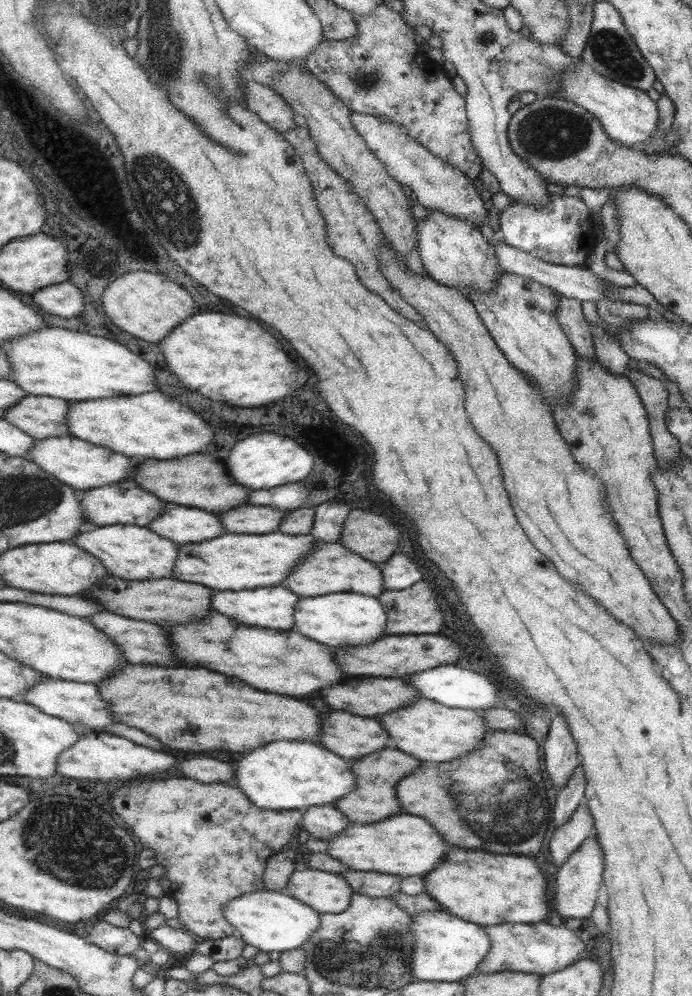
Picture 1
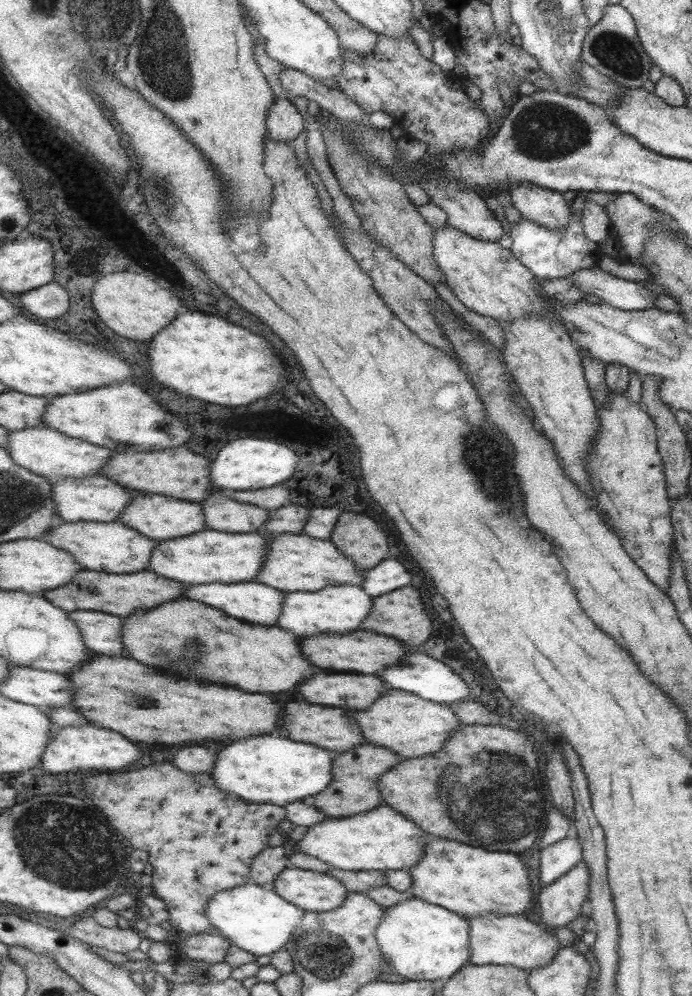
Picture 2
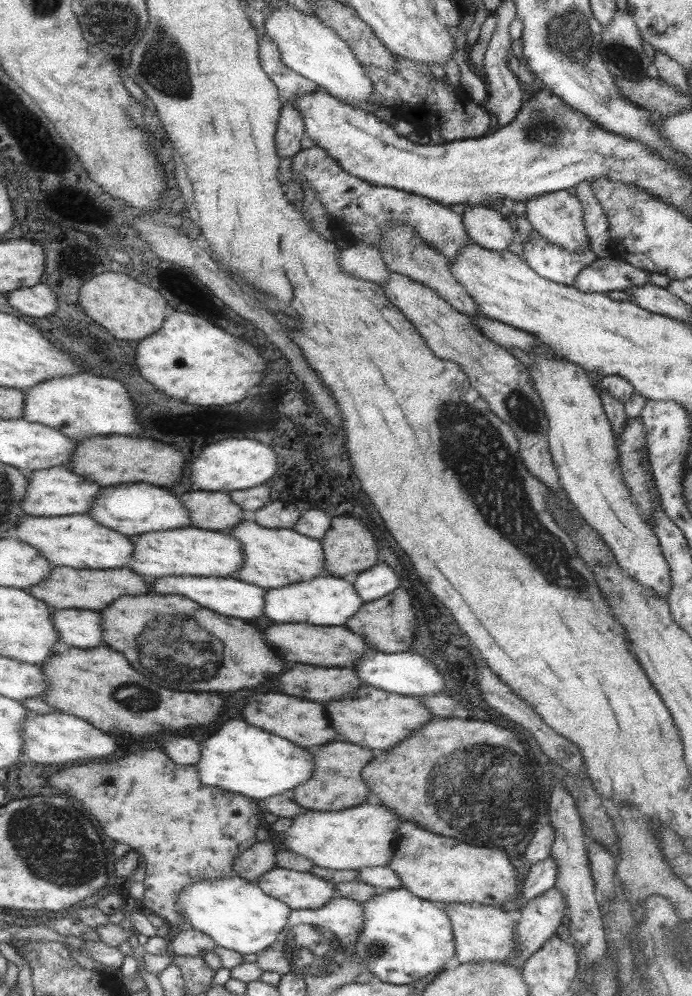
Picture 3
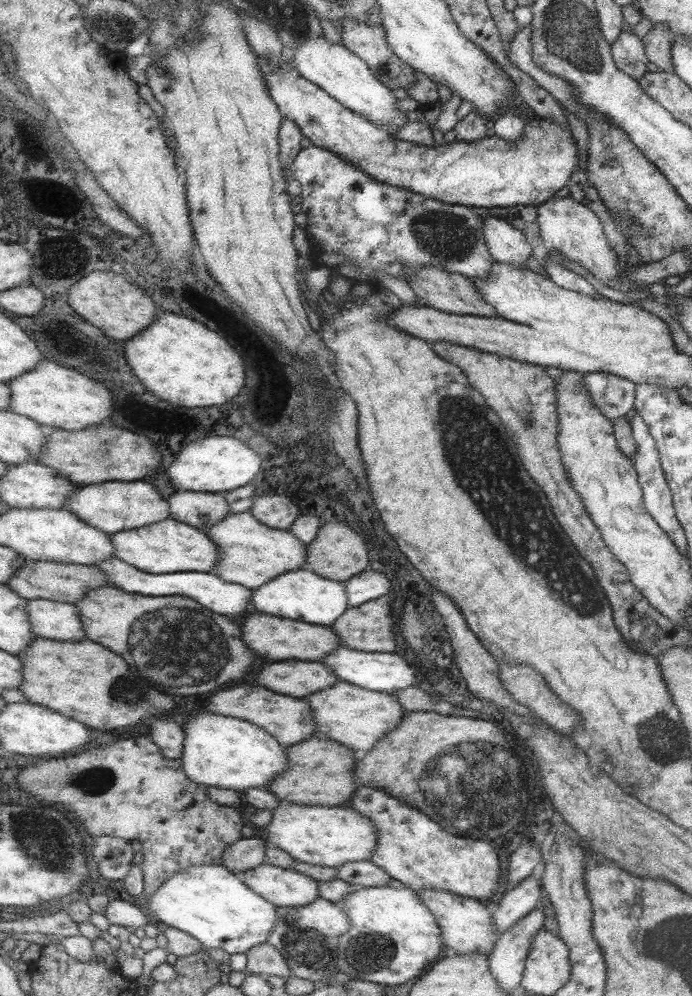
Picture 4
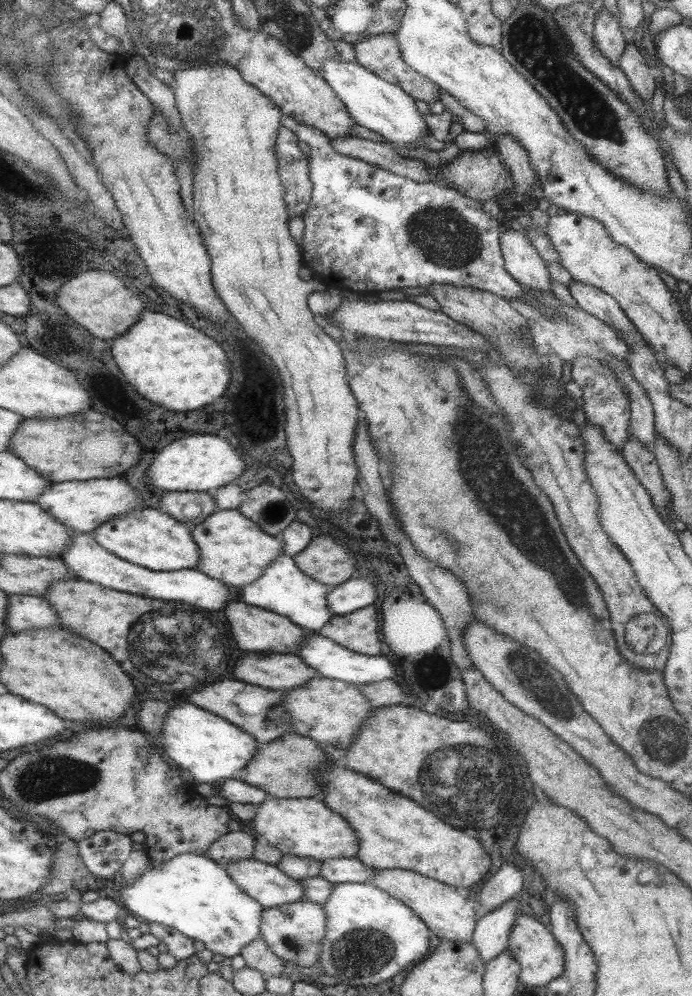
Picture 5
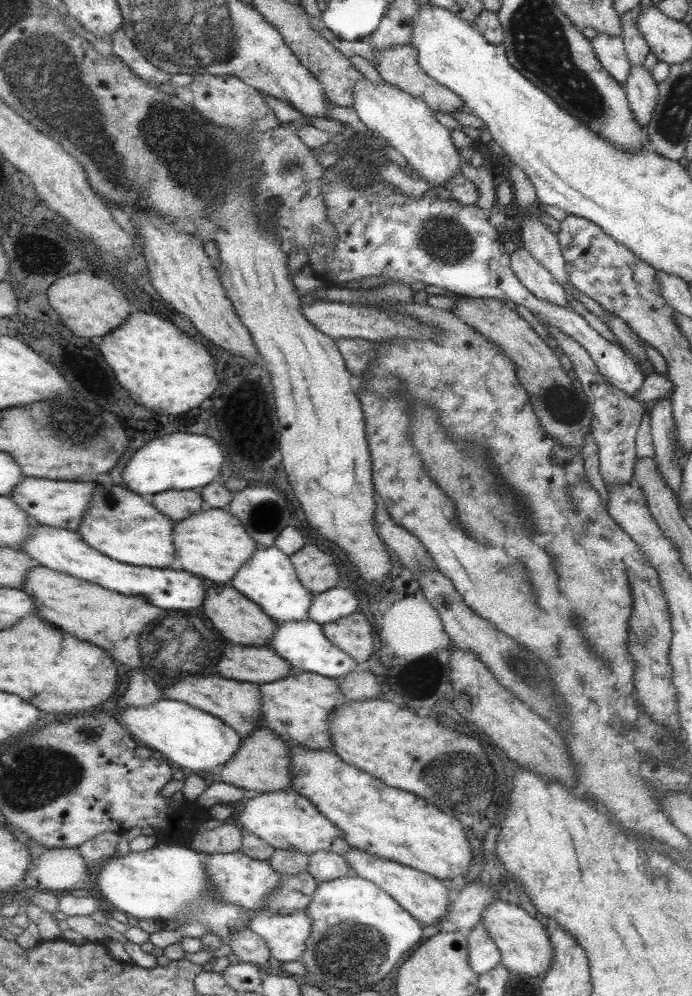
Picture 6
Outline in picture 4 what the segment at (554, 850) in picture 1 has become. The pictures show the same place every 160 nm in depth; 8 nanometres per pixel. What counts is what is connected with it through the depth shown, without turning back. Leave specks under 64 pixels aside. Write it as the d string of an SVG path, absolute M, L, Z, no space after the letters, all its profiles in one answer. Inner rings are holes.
M529 875L507 894L503 894L492 914L492 923L497 936L504 933L511 925L523 918L529 911L539 905L538 899L544 895L540 880Z

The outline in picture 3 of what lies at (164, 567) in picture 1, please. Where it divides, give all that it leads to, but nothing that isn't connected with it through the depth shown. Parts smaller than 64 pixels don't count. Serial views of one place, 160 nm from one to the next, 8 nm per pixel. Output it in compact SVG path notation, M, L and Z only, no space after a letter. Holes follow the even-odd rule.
M27 514L16 526L19 539L32 544L55 567L113 570L131 564L134 542L132 537L118 533L97 522L90 514L71 516L35 516Z

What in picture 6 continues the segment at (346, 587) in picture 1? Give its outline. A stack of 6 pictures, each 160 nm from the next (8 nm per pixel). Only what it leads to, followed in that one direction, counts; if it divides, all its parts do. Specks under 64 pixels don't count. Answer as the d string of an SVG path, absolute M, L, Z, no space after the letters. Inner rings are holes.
M214 508L211 510L203 510L182 520L175 528L175 544L177 547L177 558L181 560L179 566L183 566L183 570L197 576L203 576L215 583L229 583L241 571L241 567L247 564L254 554L262 548L262 546L251 536L248 529L233 513L226 509Z

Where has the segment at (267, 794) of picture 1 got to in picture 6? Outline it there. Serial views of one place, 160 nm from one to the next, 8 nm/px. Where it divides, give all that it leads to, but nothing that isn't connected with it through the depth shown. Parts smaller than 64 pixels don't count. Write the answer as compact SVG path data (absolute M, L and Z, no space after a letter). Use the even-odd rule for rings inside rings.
M163 699L149 706L122 707L120 713L125 728L141 746L157 750L167 757L174 767L181 767L185 772L213 772L229 765L242 747L244 738L220 717L194 707L185 701Z

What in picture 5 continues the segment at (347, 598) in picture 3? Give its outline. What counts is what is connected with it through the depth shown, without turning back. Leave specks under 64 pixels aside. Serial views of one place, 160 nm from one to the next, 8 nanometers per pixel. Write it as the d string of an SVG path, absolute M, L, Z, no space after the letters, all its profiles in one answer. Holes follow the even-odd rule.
M282 554L272 562L259 580L241 587L240 597L237 599L289 617L295 624L301 625L308 631L320 631L335 615L329 607L327 597L334 588L335 585L326 585L312 576L307 576L301 571L294 557Z

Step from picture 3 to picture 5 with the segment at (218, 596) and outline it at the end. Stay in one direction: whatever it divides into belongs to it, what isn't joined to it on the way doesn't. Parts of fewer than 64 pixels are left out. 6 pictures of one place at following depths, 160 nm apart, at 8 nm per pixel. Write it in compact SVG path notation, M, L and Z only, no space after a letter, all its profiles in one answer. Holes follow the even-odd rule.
M76 533L70 541L70 548L53 557L65 561L77 578L102 584L119 592L130 592L144 597L159 598L159 600L181 600L205 610L209 608L216 611L224 610L230 602L237 599L229 585L199 570L154 572L152 569L123 560L103 548L91 533Z

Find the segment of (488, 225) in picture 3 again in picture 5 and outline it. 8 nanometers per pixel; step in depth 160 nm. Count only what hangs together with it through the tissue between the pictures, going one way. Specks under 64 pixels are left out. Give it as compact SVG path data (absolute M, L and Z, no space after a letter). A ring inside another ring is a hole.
M509 229L499 236L504 268L513 280L521 286L537 290L537 292L551 292L548 269L545 262L537 255L535 247L531 245L527 233L523 230Z

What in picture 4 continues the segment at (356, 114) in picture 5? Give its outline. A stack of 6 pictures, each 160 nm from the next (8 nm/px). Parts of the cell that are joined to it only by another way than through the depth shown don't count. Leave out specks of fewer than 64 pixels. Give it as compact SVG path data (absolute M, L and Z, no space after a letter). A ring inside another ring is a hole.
M319 37L305 41L290 55L301 76L325 89L325 92L336 97L347 108L380 124L382 128L387 128L388 124L394 124L400 128L409 122L405 113L395 109L397 99L393 97L391 88L377 78L369 65L360 56L357 56L357 53L350 51L343 42L334 44L324 37Z

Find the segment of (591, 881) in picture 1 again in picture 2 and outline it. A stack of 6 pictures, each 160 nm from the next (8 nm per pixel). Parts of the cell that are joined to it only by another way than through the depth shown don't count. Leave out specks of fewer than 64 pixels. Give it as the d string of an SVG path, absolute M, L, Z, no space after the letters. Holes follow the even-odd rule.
M581 860L551 884L541 888L535 916L539 916L542 927L546 930L565 927L573 918L581 915L583 904L588 902L589 883L589 869Z

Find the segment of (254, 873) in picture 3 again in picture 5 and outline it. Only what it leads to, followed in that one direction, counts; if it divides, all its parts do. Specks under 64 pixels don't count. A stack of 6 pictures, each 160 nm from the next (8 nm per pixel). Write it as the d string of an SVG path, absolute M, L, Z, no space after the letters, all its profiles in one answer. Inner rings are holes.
M231 832L210 848L209 856L218 863L224 864L253 859L258 839L247 832Z

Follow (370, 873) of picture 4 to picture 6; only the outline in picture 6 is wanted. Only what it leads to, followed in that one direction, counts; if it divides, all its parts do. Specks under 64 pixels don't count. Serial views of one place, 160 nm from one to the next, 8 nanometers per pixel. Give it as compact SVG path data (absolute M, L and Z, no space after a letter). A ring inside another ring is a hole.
M320 850L310 855L311 858L308 872L320 883L355 874L355 870L353 870L349 861L336 852Z

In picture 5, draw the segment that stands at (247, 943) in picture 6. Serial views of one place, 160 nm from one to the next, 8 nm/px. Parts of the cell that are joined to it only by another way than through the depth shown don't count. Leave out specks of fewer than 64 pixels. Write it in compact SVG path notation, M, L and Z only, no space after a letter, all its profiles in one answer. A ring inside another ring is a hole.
M261 937L243 948L242 955L248 967L260 970L266 976L281 977L284 975L285 960L277 956L271 945Z

